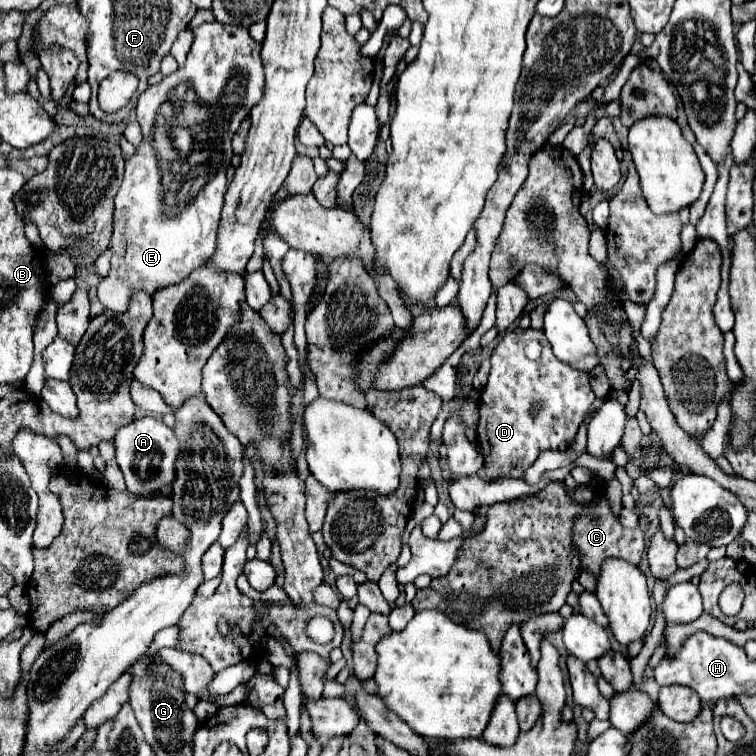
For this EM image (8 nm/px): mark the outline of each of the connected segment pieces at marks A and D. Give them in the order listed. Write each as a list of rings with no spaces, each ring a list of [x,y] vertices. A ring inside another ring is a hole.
[[[155,416],[137,418],[135,422],[119,428],[115,434],[117,448],[117,464],[125,476],[127,492],[137,496],[155,494],[161,486],[171,484],[175,478],[175,458],[179,456],[179,440],[175,432],[165,426]]]
[[[515,328],[515,330],[505,332],[501,342],[495,346],[495,350],[491,354],[491,374],[489,374],[487,386],[481,394],[481,400],[479,400],[481,418],[479,418],[477,434],[479,434],[481,454],[483,454],[485,466],[487,466],[487,480],[493,482],[493,480],[499,480],[505,476],[523,478],[525,468],[529,468],[535,462],[535,458],[541,450],[559,448],[559,444],[563,444],[563,442],[573,442],[579,424],[583,422],[583,416],[587,414],[587,410],[591,408],[593,402],[595,402],[595,394],[589,386],[589,374],[579,372],[577,368],[569,368],[569,364],[563,364],[559,358],[555,358],[555,354],[551,352],[551,344],[547,342],[547,338],[541,330]],[[531,340],[537,340],[541,344],[541,354],[537,360],[531,360],[525,354],[525,348]],[[537,402],[541,402],[541,410],[531,412],[533,410],[531,406]]]

